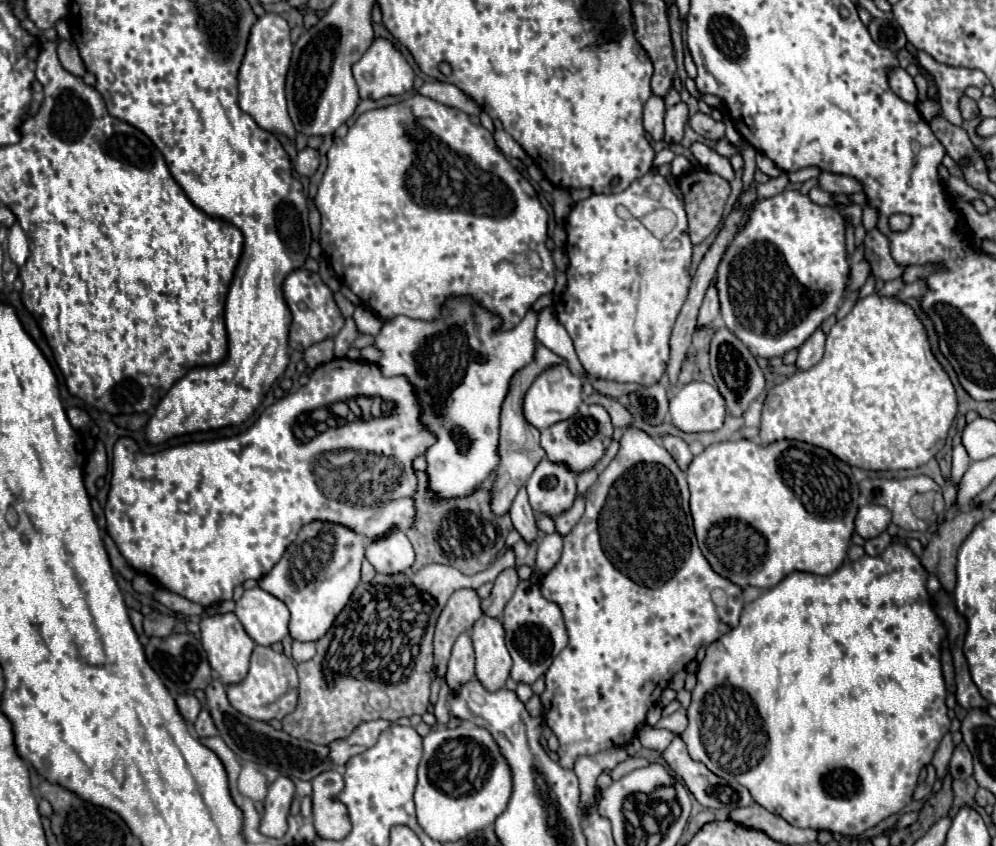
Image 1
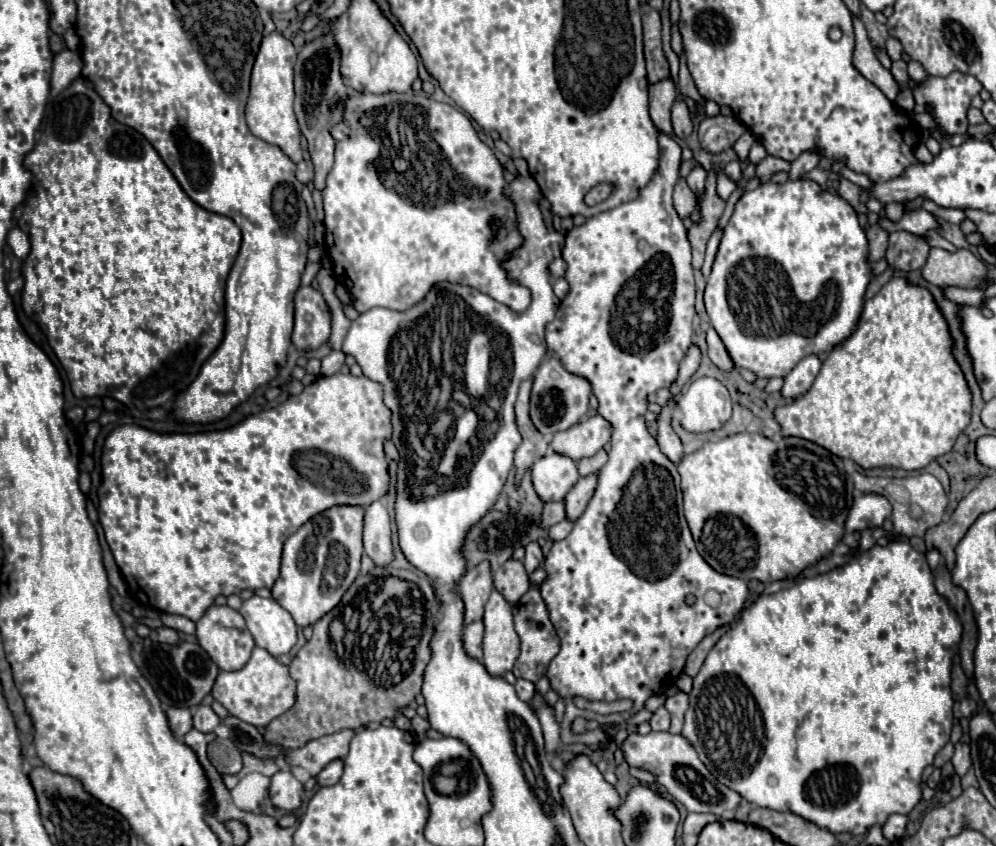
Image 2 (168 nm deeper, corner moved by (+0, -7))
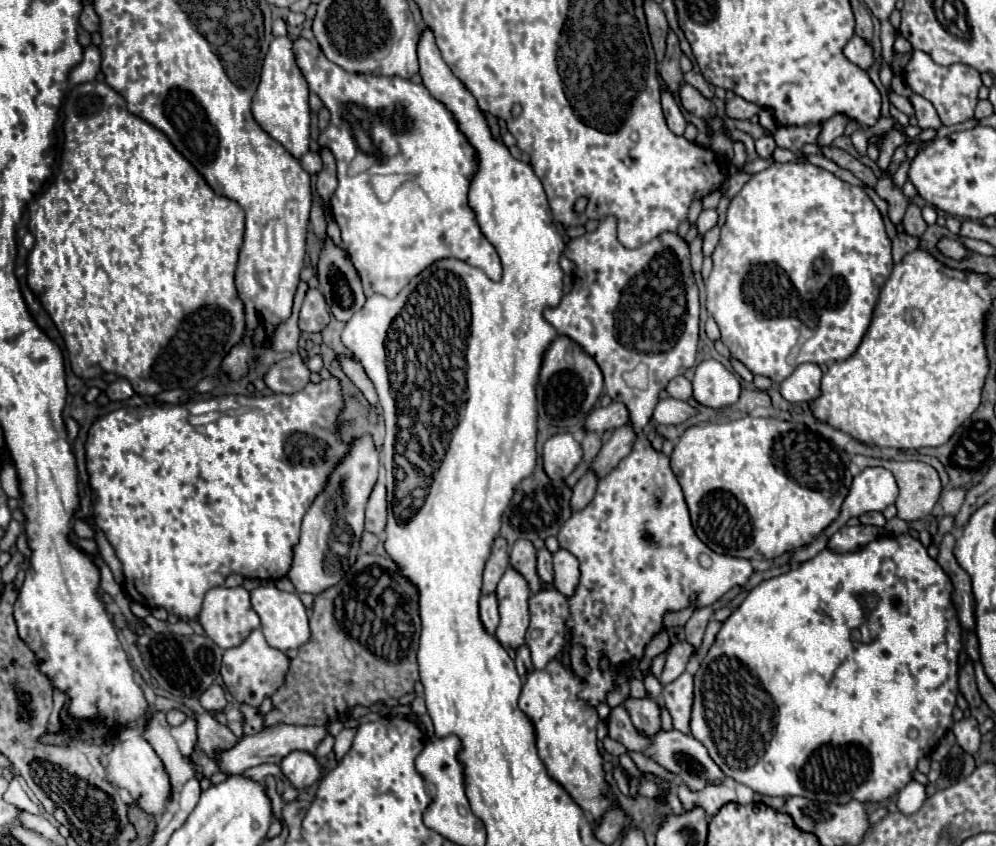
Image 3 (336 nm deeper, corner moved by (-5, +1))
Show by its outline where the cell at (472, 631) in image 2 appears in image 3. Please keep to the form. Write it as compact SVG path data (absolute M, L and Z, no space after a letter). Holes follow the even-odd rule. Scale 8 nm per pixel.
M495 594L481 596L479 600L479 616L489 634L495 634L495 628L499 624L499 612L497 612L497 600Z

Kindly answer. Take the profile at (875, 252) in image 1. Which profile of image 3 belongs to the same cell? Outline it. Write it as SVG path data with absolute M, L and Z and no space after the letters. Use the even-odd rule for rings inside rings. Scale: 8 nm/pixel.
M909 204L907 214L905 214L905 218L903 218L903 230L905 230L909 236L915 236L915 238L923 236L923 232L927 230L927 224L925 224L925 220L923 220L923 216L921 216L919 206Z

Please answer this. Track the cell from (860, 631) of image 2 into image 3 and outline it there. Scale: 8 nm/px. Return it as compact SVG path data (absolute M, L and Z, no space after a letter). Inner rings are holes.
M883 536L869 542L867 548L837 554L831 550L819 552L813 560L755 586L743 604L723 622L721 630L707 656L695 674L695 700L691 712L691 734L697 736L709 750L713 762L739 784L749 786L761 796L803 796L815 802L847 804L857 800L883 802L903 790L917 770L917 762L931 754L935 742L953 726L951 712L957 700L957 672L961 652L961 624L953 604L953 584L941 566L927 554L927 548L913 536Z

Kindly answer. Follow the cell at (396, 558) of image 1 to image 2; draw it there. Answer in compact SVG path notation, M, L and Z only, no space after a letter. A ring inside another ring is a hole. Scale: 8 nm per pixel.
M380 500L368 504L364 516L364 552L378 564L388 566L394 558L392 552L392 522Z

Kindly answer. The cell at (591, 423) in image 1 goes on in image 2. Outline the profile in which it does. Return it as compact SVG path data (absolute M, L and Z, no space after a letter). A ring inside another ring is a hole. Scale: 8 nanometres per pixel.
M600 414L580 420L572 428L558 432L552 440L554 452L570 456L574 462L586 456L594 456L606 442L610 442L612 426Z

